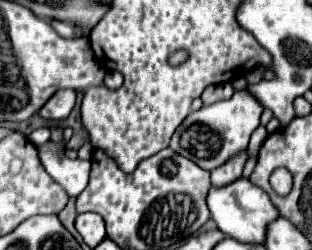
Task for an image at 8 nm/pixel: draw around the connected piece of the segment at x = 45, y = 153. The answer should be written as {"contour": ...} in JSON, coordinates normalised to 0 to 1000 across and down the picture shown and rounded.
{"contour":[[[215,508],[205,516],[205,564],[151,568],[125,584],[125,632],[151,680],[151,696],[196,736],[196,752],[221,776],[221,792],[253,784],[253,768],[272,760],[279,744],[279,688],[292,680],[292,656],[279,640],[221,640],[202,616],[202,592],[234,540],[234,516]]]}

